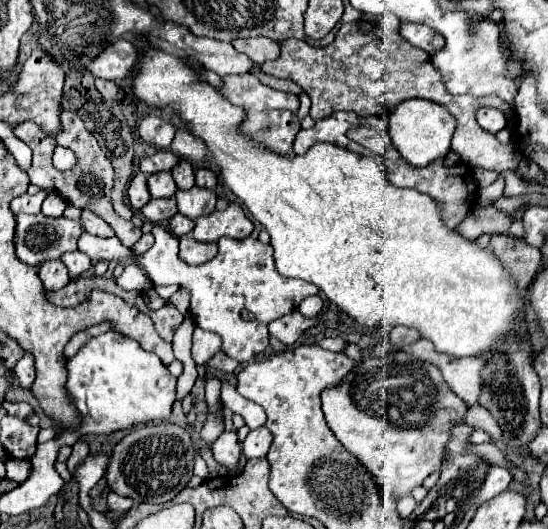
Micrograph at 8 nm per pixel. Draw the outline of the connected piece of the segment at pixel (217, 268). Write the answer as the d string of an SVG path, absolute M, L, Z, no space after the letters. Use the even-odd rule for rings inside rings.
M154 225L152 235L156 239L154 247L136 259L136 253L122 247L116 237L102 239L90 233L82 233L78 239L78 251L86 253L92 261L136 261L154 285L180 285L192 293L190 313L200 329L218 333L222 337L220 351L236 361L250 361L260 355L268 345L268 323L294 311L302 299L318 295L318 287L302 279L282 277L276 271L272 247L260 243L258 239L220 239L218 255L204 265L188 265L178 257L178 239L160 225ZM250 317L256 317L254 321Z

